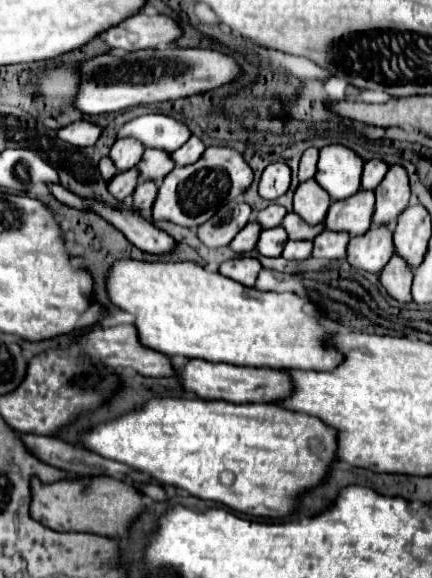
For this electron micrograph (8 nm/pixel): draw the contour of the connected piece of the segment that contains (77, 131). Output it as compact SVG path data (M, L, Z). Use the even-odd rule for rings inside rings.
M73 122L61 130L57 130L57 138L69 142L73 146L93 146L101 134L101 128L89 122Z

